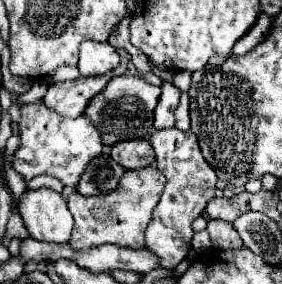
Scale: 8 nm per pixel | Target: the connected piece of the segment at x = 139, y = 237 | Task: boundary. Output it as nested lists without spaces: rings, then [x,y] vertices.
[[[129,169],[121,177],[121,183],[117,185],[117,191],[111,191],[109,195],[95,195],[95,197],[83,197],[79,193],[69,195],[69,211],[73,213],[75,227],[73,237],[69,241],[73,251],[87,251],[97,245],[113,243],[119,247],[129,249],[143,249],[145,247],[145,229],[151,223],[153,209],[159,203],[159,197],[163,193],[165,177],[153,169]]]

